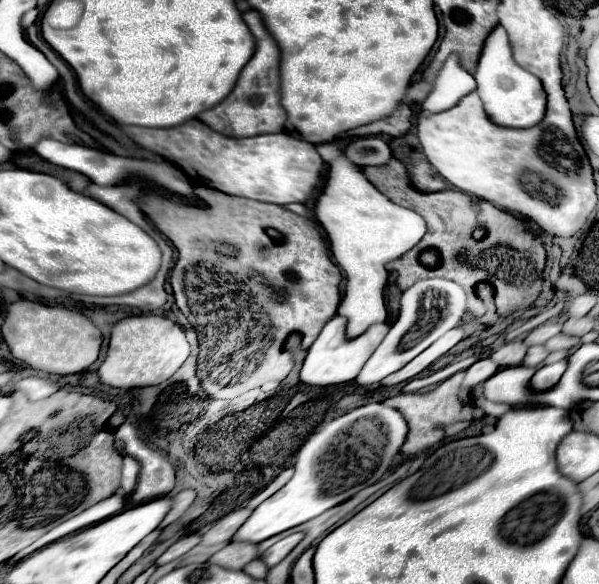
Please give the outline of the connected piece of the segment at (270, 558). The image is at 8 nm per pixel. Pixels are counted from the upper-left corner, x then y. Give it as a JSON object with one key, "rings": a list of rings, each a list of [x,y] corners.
{"rings":[[[298,532],[298,534],[290,534],[290,536],[286,536],[286,538],[282,538],[280,542],[276,542],[274,546],[270,546],[260,558],[264,560],[264,564],[268,566],[268,568],[272,568],[272,566],[276,566],[280,560],[284,560],[286,558],[286,554],[300,542],[304,538],[304,534],[302,532]]]}

